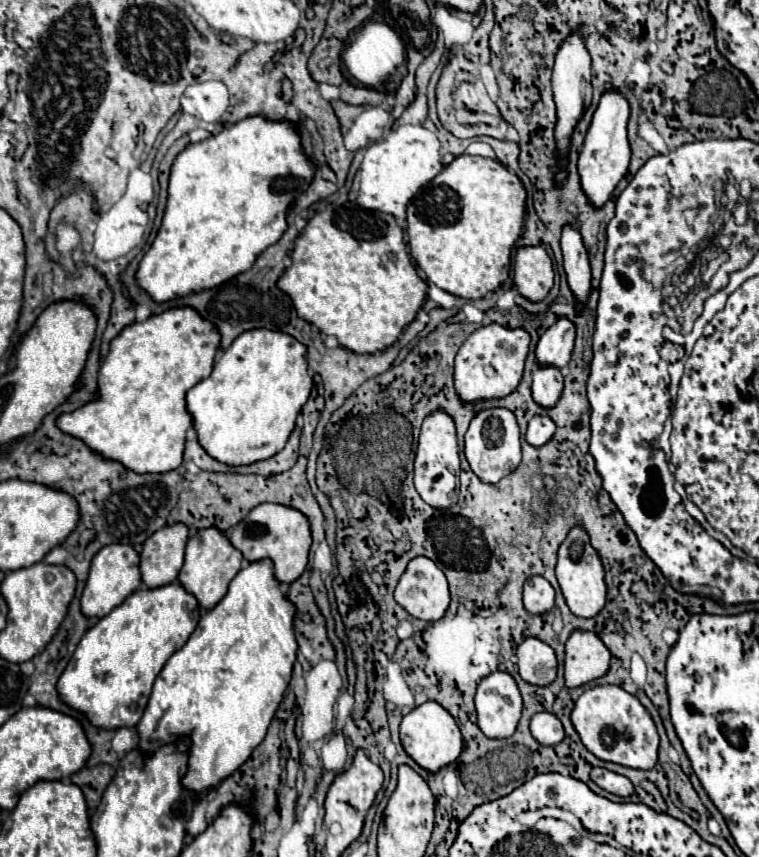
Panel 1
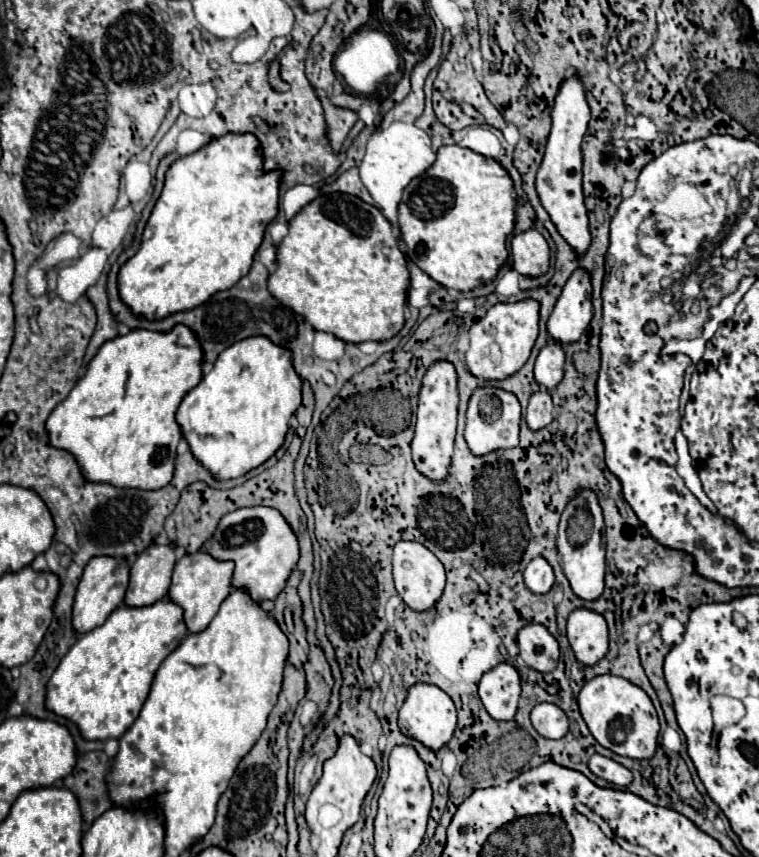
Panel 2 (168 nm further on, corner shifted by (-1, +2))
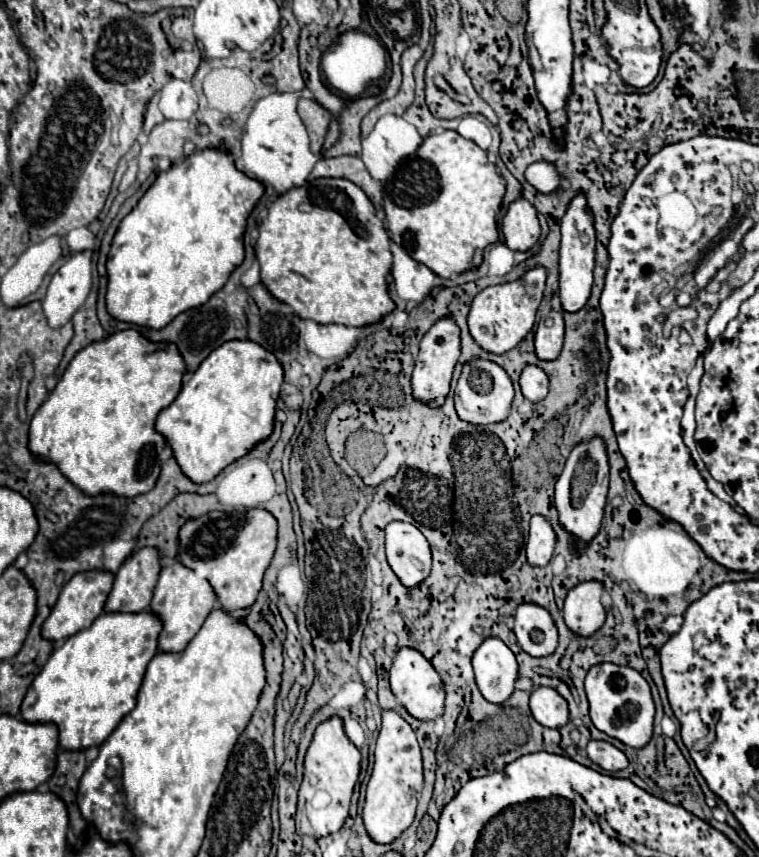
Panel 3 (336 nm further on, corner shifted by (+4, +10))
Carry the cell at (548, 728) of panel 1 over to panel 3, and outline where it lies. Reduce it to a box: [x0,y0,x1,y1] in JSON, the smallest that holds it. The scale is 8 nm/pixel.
[530,688,568,728]

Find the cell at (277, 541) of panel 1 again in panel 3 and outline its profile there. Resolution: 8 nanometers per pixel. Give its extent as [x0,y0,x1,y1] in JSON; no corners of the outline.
[178,508,278,612]

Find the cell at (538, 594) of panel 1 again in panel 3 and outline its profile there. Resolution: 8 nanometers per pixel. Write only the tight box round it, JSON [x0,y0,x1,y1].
[526,516,556,568]

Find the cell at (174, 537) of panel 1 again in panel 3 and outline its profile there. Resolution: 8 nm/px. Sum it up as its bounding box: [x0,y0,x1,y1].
[104,548,160,612]

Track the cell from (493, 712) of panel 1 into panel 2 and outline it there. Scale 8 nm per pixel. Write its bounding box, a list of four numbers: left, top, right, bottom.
[479,662,521,720]

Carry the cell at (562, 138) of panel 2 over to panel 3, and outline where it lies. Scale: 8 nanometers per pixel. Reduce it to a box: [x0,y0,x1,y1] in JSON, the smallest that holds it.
[526,162,564,194]

